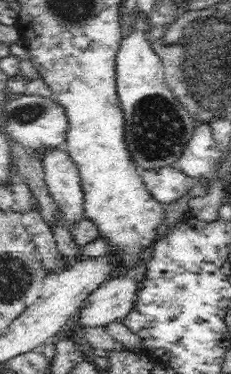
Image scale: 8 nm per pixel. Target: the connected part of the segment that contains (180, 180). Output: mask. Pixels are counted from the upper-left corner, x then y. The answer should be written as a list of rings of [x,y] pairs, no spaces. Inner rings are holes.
[[[176,165],[155,170],[139,171],[146,189],[163,204],[171,204],[182,198],[190,189],[191,181]]]

